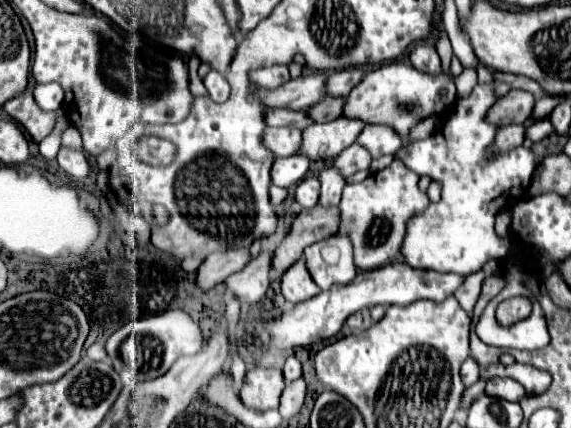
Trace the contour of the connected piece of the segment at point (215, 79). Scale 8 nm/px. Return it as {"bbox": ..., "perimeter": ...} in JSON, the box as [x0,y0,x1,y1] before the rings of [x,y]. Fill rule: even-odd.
{"bbox":[203,69,231,103],"perimeter":[[[211,69],[205,77],[203,77],[203,83],[209,91],[209,97],[215,101],[215,103],[223,103],[229,93],[231,93],[231,87],[227,83],[227,77],[223,73],[219,73],[217,69]]]}

